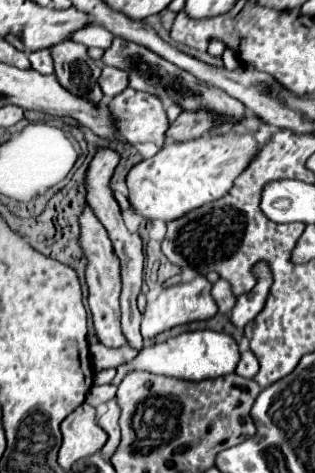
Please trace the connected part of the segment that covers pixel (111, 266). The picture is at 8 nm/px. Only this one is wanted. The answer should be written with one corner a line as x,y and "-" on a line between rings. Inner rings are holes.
89,206
83,210
81,218
81,248
85,250
85,256
89,260
87,264
87,286
89,286
89,306
93,312
93,324
95,332
103,346
107,348
121,348
127,344
123,332
121,332
121,308
119,308
119,294
121,294
121,278
119,278
119,258
113,252
113,246
109,242
109,236
105,234
105,228
101,222
97,222
97,216
89,210

